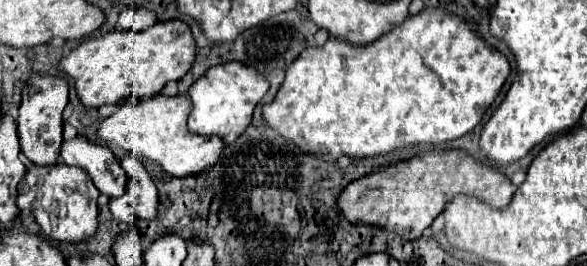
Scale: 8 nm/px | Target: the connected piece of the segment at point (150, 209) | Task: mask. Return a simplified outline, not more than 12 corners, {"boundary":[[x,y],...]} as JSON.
{"boundary":[[125,157],[127,195],[143,221],[157,219],[155,183],[139,161]]}

